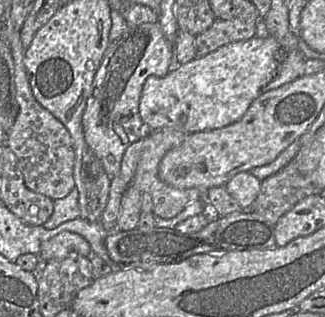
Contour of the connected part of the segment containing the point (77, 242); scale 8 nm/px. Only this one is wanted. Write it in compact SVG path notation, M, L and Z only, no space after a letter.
M63 231L56 236L44 241L40 245L38 254L42 263L60 261L72 253L90 257L91 247L81 235Z

